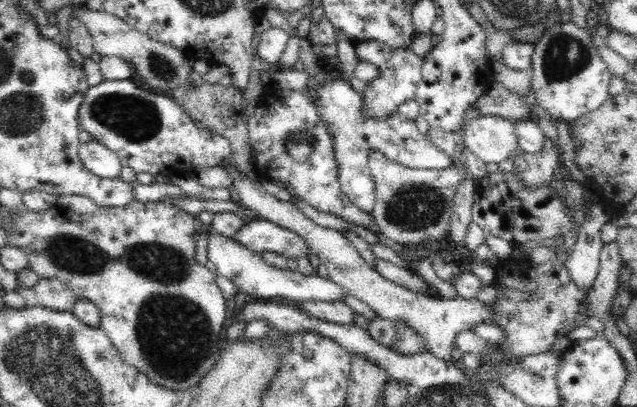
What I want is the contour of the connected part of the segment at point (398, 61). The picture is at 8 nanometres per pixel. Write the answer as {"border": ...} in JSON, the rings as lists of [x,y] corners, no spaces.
{"border":[[[364,40],[355,46],[359,61],[374,64],[380,70],[380,75],[374,81],[368,82],[362,95],[363,117],[380,121],[394,115],[398,106],[415,97],[417,83],[421,79],[421,67],[424,58],[417,56],[413,48],[390,48],[388,44],[374,40]]]}

